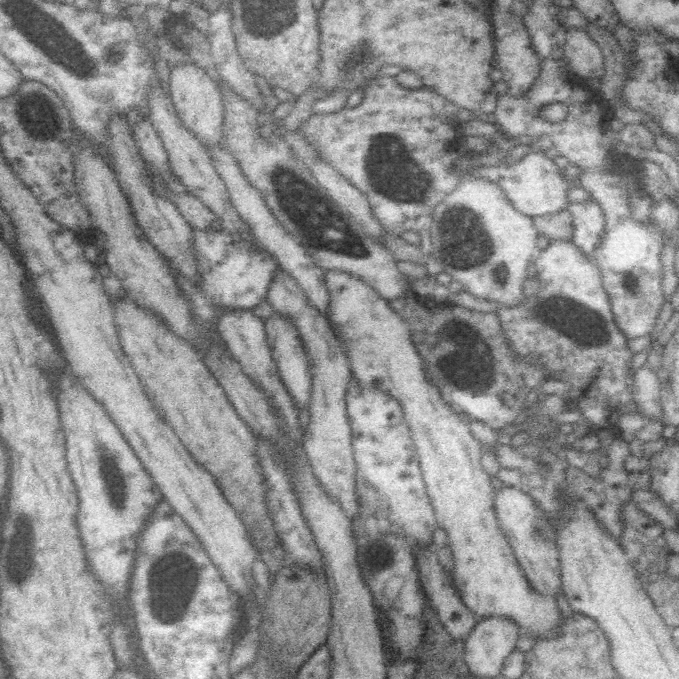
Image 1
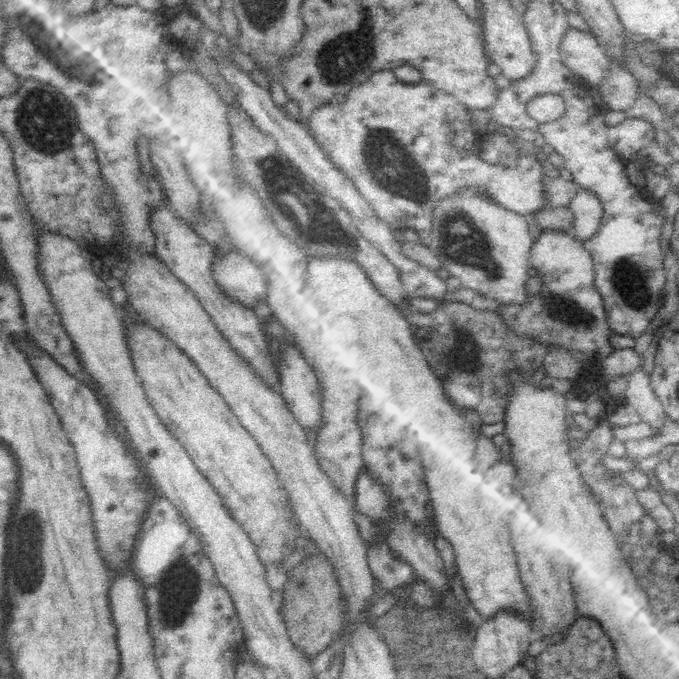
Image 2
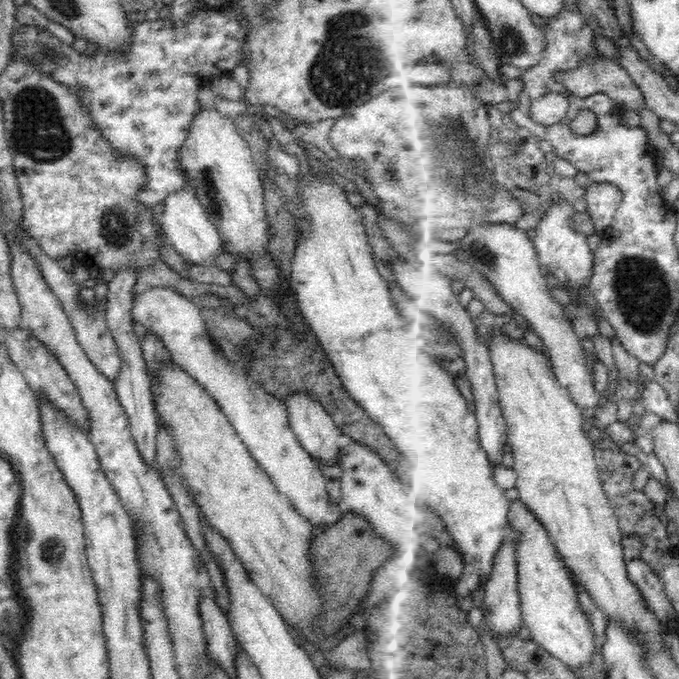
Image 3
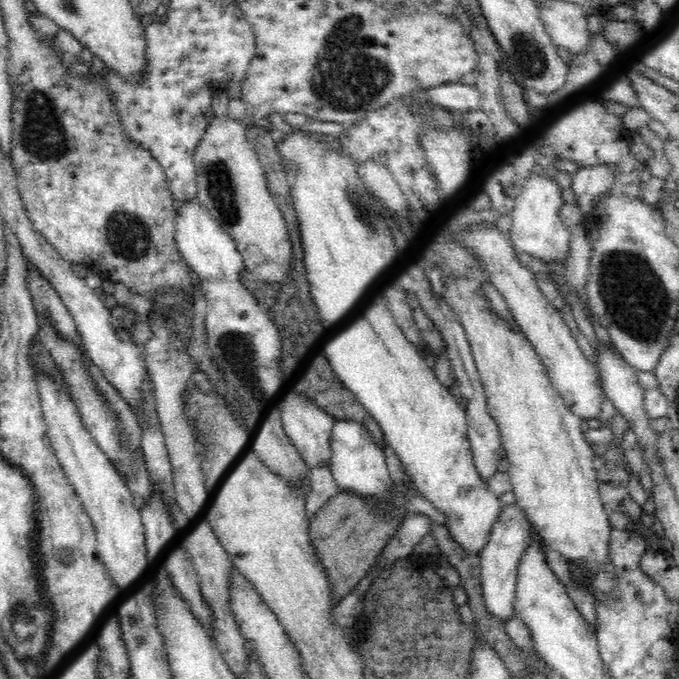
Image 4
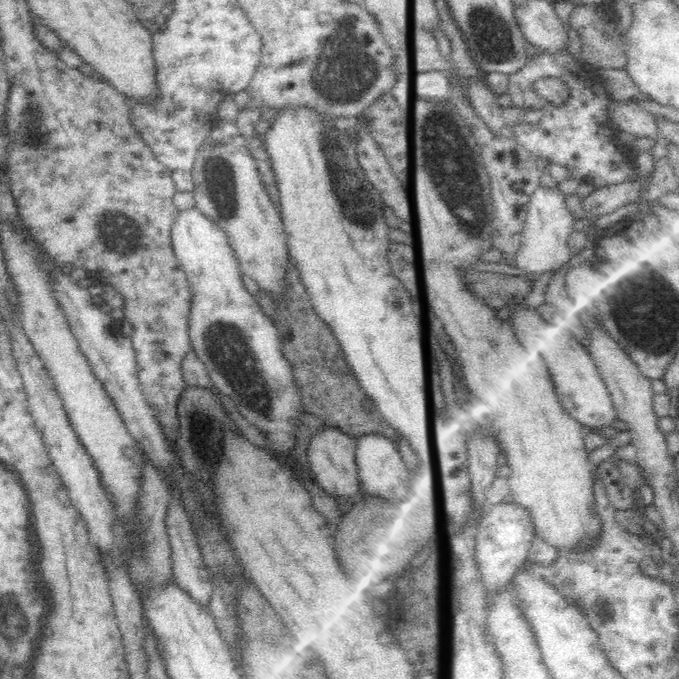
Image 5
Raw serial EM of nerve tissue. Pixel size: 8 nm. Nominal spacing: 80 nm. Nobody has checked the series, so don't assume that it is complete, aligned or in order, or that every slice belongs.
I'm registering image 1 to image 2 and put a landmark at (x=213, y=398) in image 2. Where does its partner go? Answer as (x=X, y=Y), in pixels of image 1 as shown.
(x=207, y=392)

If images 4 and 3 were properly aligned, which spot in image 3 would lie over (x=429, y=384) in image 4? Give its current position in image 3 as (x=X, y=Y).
(x=442, y=392)

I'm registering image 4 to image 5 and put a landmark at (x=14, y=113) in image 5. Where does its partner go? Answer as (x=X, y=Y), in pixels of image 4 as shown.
(x=19, y=113)

